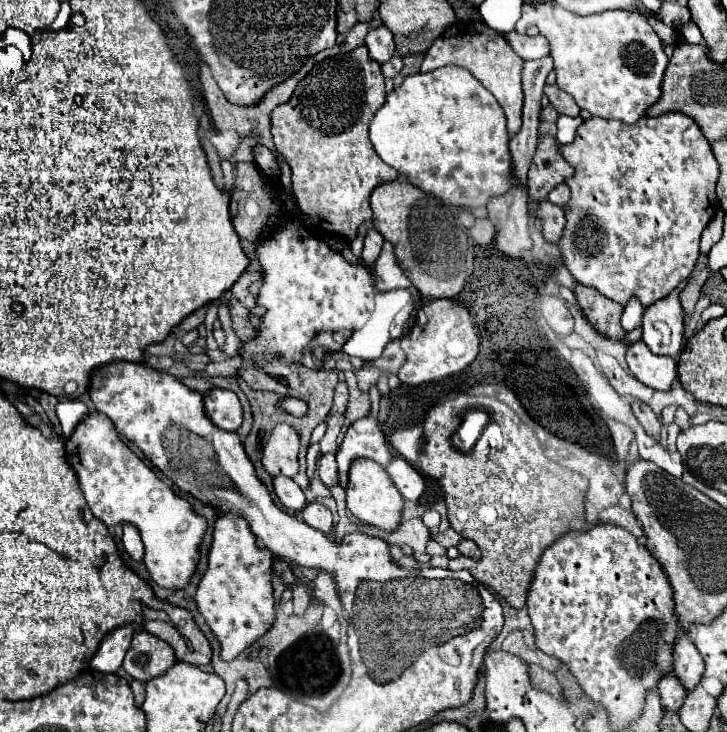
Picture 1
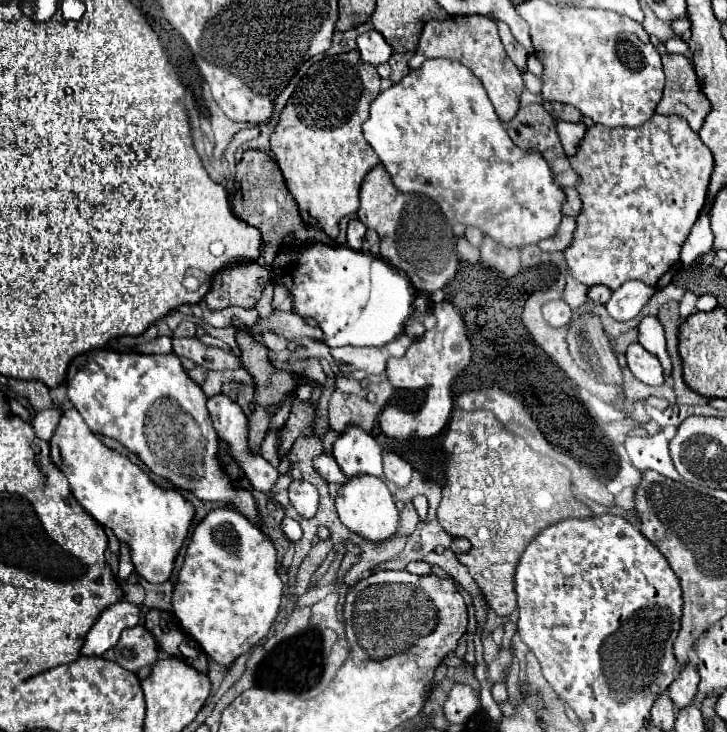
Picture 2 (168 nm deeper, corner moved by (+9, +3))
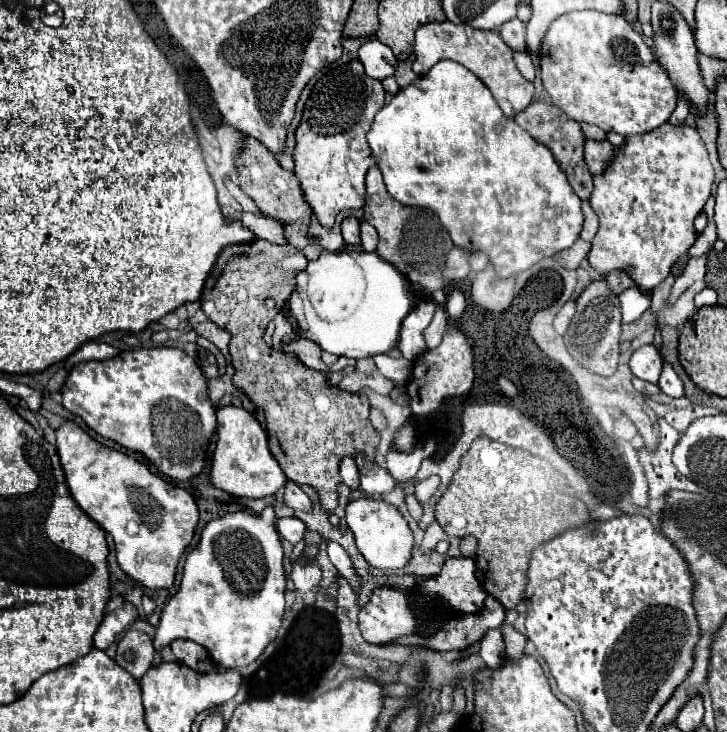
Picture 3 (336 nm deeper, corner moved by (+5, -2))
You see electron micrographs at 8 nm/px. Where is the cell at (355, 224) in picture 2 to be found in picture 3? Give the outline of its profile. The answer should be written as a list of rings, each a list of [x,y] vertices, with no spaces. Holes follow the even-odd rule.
[[[346,217],[342,221],[342,237],[348,245],[358,245],[360,241],[360,223],[356,217]]]

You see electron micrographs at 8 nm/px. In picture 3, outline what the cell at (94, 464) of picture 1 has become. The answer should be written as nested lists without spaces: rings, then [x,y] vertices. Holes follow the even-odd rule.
[[[74,421],[60,425],[56,447],[74,501],[112,535],[120,569],[148,589],[172,587],[178,561],[190,545],[198,523],[198,507],[192,495],[164,481],[138,459],[98,443]]]

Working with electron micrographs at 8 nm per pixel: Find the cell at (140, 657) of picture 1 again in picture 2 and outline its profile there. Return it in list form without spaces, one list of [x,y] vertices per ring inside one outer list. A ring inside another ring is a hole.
[[[138,624],[122,632],[114,648],[114,654],[116,654],[116,662],[122,668],[136,672],[144,666],[152,666],[158,660],[158,644],[154,636],[142,624]]]

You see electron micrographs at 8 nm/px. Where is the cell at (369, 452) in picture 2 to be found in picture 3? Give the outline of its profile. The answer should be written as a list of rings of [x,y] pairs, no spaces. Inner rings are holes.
[[[364,455],[354,457],[360,469],[360,489],[368,495],[382,495],[382,493],[390,493],[396,485],[396,481],[392,479],[392,475],[388,471],[384,471],[382,467],[370,463],[364,459]]]

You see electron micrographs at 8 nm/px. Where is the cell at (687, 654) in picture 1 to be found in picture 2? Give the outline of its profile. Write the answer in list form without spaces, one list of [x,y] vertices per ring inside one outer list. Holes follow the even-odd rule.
[[[688,664],[688,668],[684,668],[684,672],[680,672],[678,678],[668,688],[676,708],[684,708],[694,700],[694,694],[698,690],[698,682],[700,682],[698,670],[692,664]]]

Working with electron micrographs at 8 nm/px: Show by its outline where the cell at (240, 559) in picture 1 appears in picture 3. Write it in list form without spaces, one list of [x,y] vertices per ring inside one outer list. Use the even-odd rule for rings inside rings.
[[[266,507],[260,515],[250,511],[228,513],[210,521],[200,537],[198,547],[188,555],[178,593],[168,601],[156,629],[154,647],[160,651],[174,639],[190,639],[202,645],[214,663],[224,669],[240,669],[254,663],[268,643],[276,639],[284,615],[286,573],[282,565],[282,541],[276,531],[276,515]]]

